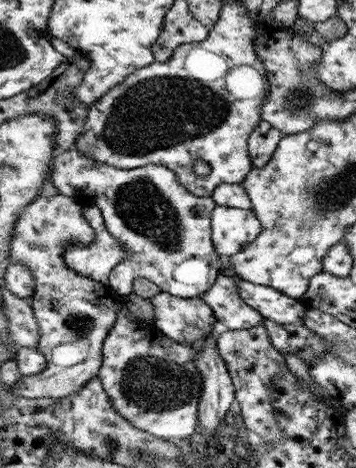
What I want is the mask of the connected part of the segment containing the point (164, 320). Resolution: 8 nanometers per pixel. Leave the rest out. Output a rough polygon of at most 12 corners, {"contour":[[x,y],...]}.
{"contour":[[160,292],[154,325],[176,342],[195,343],[218,321],[201,297]]}

